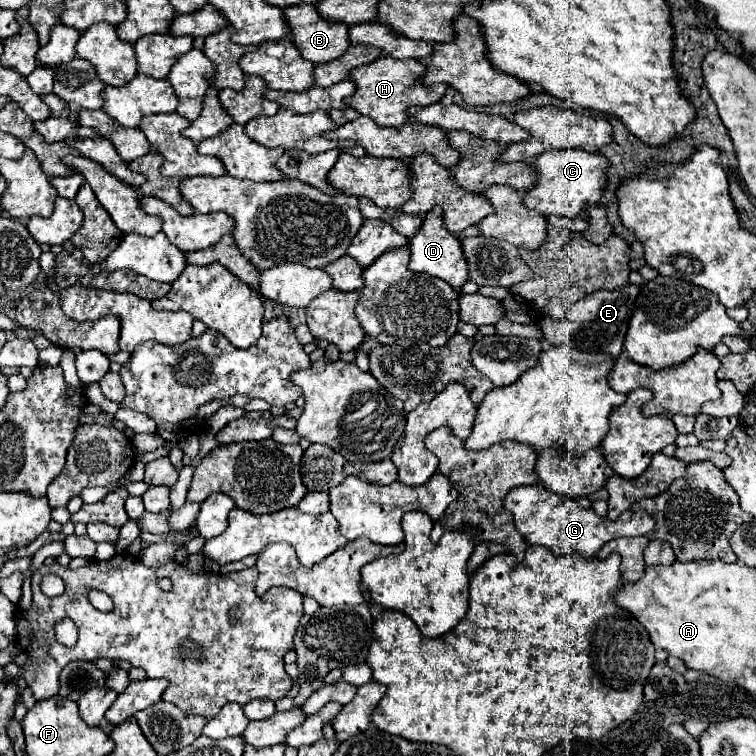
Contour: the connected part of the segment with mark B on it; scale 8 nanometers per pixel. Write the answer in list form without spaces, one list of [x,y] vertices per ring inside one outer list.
[[[313,4],[283,8],[283,18],[291,30],[291,40],[301,56],[313,64],[331,62],[349,48],[345,24],[323,20]]]

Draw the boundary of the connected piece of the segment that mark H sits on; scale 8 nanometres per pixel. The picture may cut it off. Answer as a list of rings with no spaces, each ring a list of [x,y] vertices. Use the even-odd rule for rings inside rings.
[[[381,56],[365,66],[351,70],[349,80],[355,82],[355,94],[345,100],[347,106],[363,116],[369,116],[379,126],[403,126],[407,122],[407,106],[429,106],[439,102],[447,90],[445,84],[423,86],[417,78],[425,72],[425,64],[419,60],[397,60]]]

